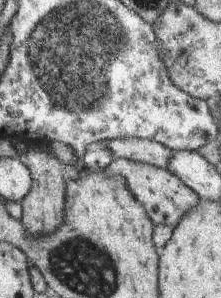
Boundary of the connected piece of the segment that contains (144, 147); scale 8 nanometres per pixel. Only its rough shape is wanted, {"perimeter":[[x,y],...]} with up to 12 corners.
{"perimeter":[[111,139],[113,159],[164,169],[173,152],[157,141]]}

